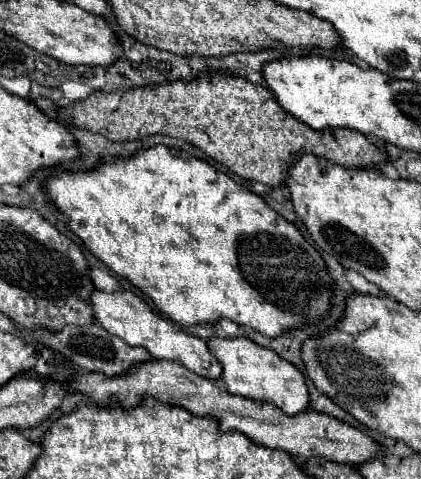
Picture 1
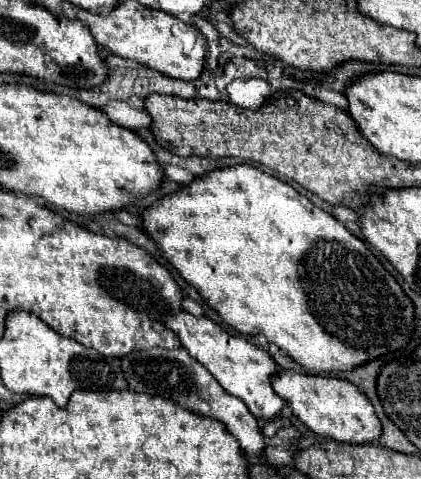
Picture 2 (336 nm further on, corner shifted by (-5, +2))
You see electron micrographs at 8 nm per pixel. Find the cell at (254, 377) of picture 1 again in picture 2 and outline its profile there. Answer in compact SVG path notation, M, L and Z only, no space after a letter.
M278 370L270 382L274 392L284 400L292 414L318 436L346 444L366 444L376 440L382 432L372 404L362 394L362 390L348 380L320 374L298 374L294 370Z

